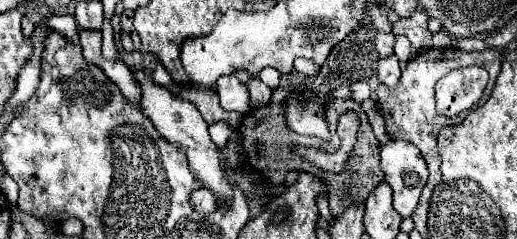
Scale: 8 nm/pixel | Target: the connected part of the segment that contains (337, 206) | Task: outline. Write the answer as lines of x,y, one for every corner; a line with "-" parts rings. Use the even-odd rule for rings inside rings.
334,99
334,101
332,101
332,105
330,105
330,109
328,109
328,113
326,113
328,123
330,123
330,125
336,125
336,119
338,119
342,113
346,113
348,109
356,111
356,113
360,115
360,121
362,121
358,141
356,141
354,151
350,153
350,159
348,159
348,163
346,163
346,167
344,167
344,171
342,171
342,173
330,173
330,171
328,171
328,175
326,175
326,177
322,175
322,179
326,181
328,191
330,191
330,195
328,195
330,211
332,211
332,215
336,215
336,217
338,217
338,215
342,215
342,213
352,205
352,203
360,201
362,197
364,197
364,201
366,201
366,197
370,195
372,187
376,187
376,185
380,185
380,183
384,181
384,173
382,173
382,169
380,169
380,143
376,137
374,137
372,127
370,127
370,123
368,123
368,117
366,117
366,113
362,111
360,103
356,103
356,101
342,101
342,99

